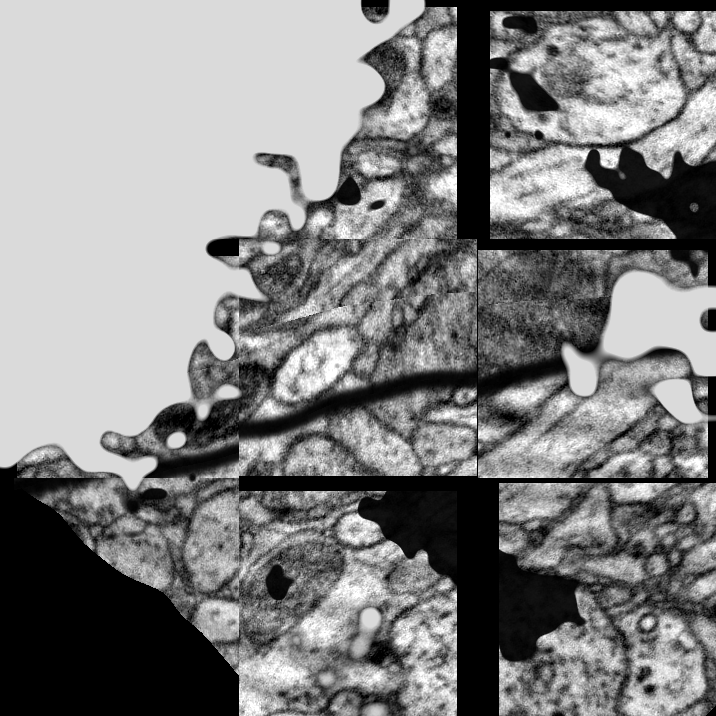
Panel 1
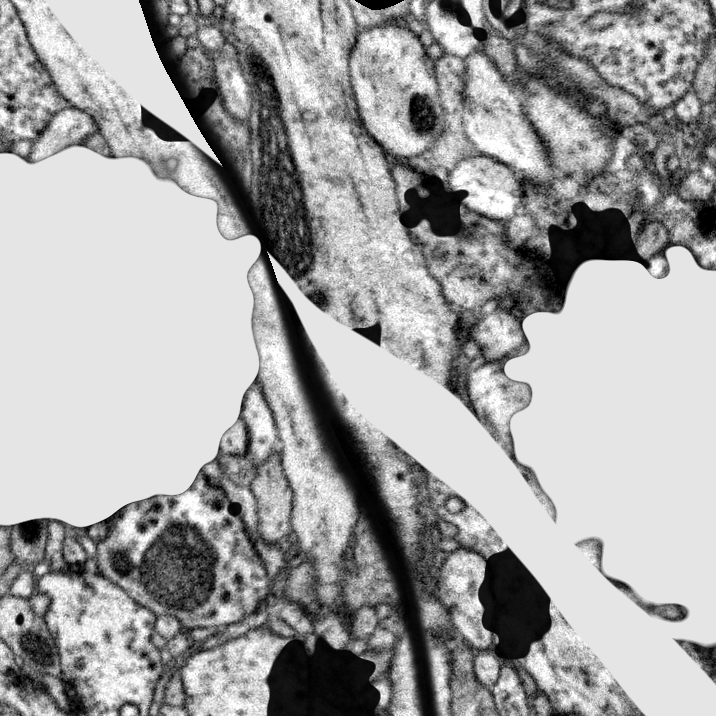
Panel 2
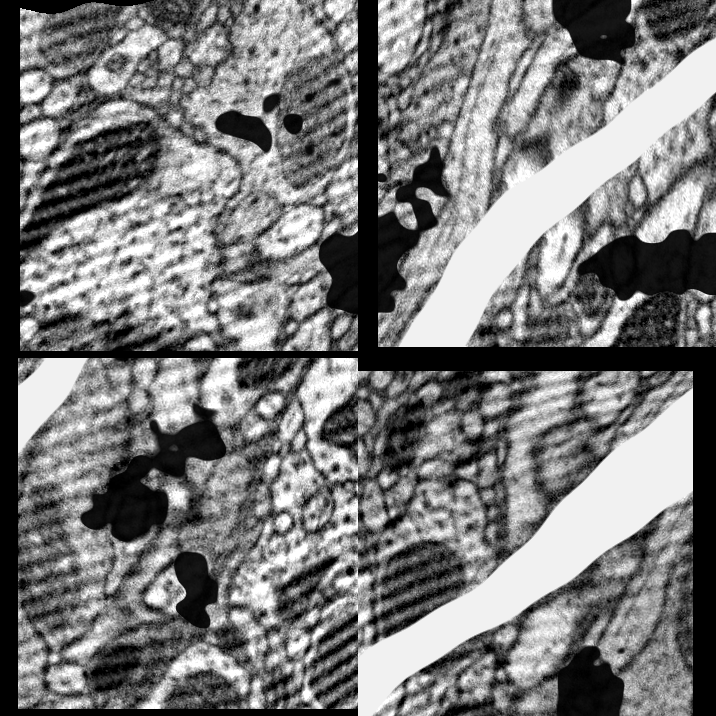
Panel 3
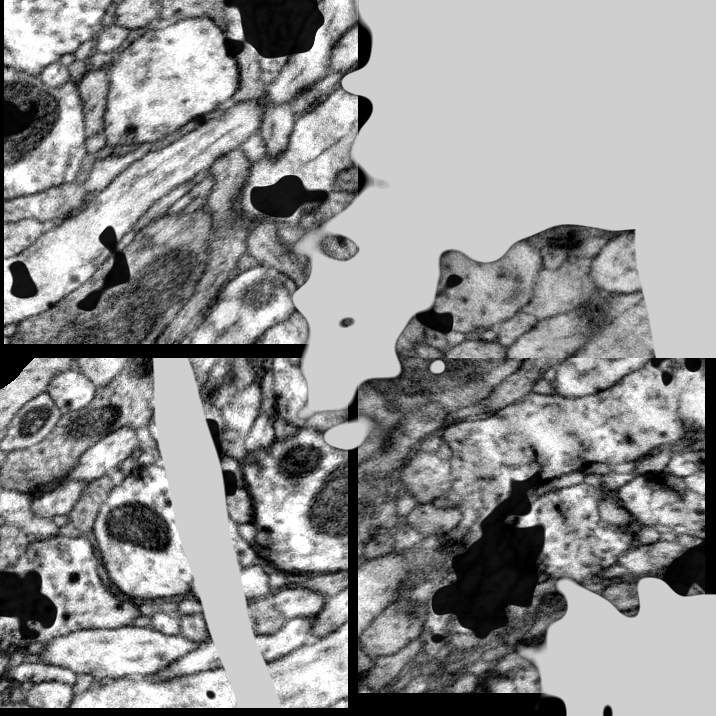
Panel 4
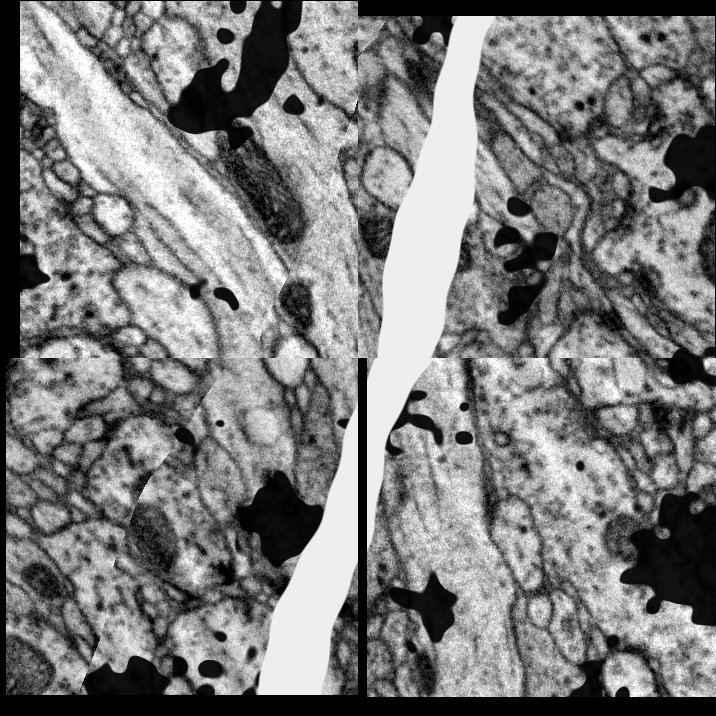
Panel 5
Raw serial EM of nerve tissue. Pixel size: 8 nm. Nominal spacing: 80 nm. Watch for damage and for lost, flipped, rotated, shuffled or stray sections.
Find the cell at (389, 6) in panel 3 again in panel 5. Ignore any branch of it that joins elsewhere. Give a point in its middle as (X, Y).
(336, 50)

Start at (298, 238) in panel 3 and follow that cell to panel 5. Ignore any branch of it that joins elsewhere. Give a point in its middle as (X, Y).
(386, 178)

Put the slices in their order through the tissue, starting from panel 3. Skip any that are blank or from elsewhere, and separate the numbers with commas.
3, 1, 4, 2, 5

